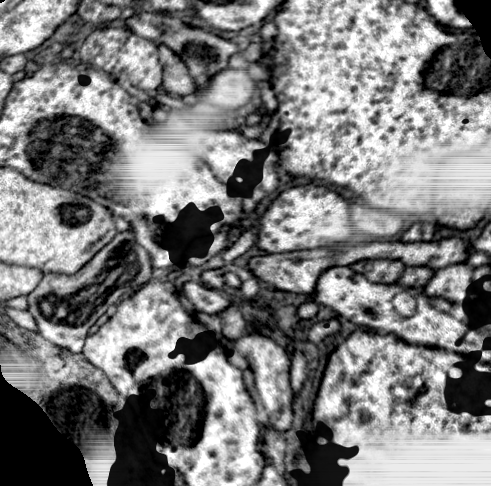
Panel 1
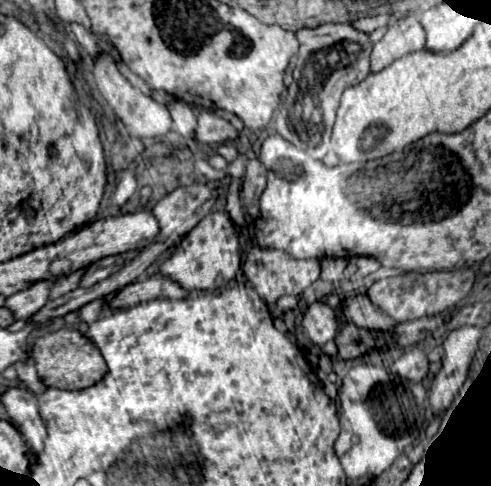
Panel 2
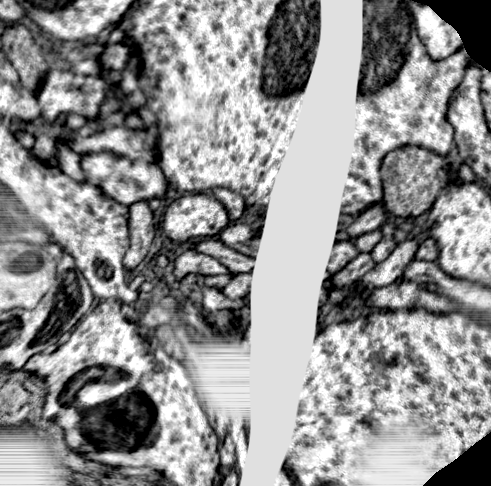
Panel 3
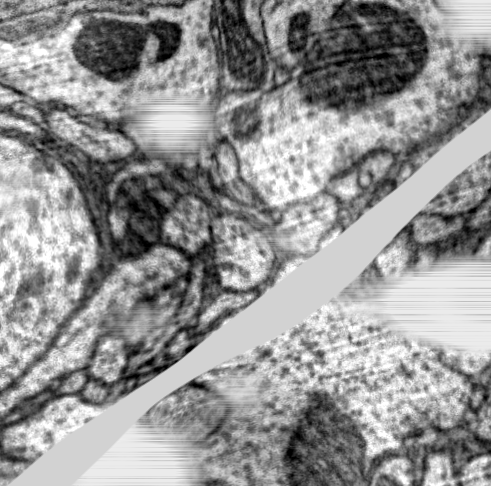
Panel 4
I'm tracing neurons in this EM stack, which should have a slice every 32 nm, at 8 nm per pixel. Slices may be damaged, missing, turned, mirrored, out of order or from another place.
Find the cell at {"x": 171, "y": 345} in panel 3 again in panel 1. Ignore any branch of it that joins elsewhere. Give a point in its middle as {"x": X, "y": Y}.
{"x": 233, "y": 321}

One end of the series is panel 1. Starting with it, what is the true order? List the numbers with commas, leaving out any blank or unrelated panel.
1, 2, 4, 3

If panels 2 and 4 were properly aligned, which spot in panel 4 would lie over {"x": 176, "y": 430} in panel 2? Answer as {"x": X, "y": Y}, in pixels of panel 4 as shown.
{"x": 321, "y": 416}

